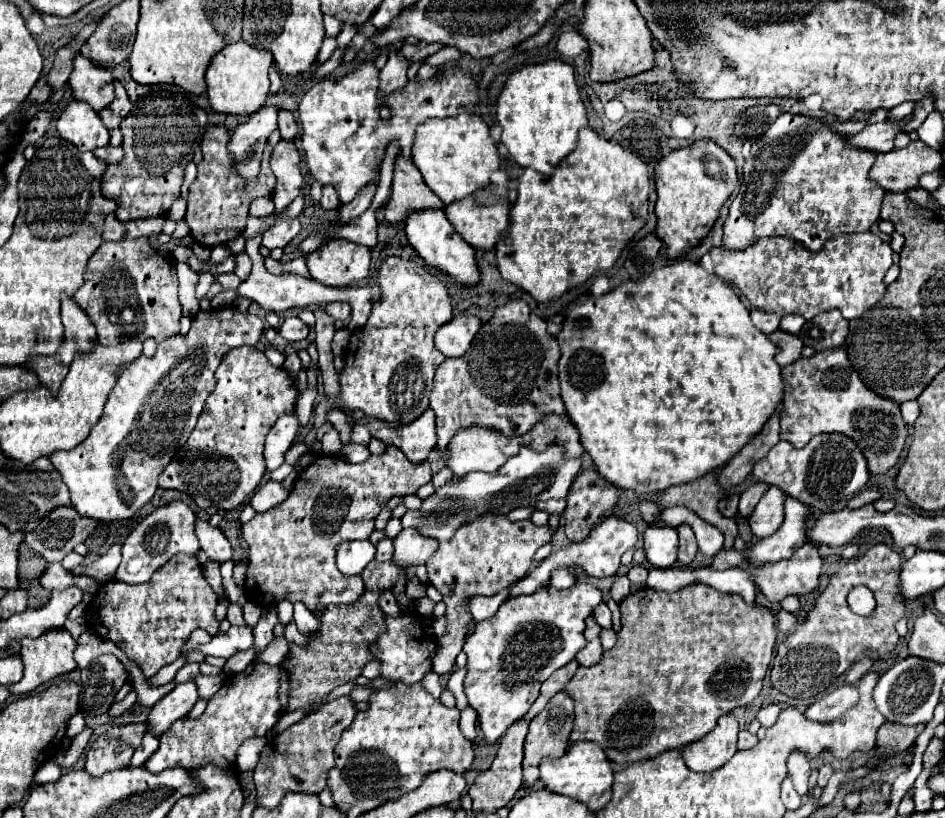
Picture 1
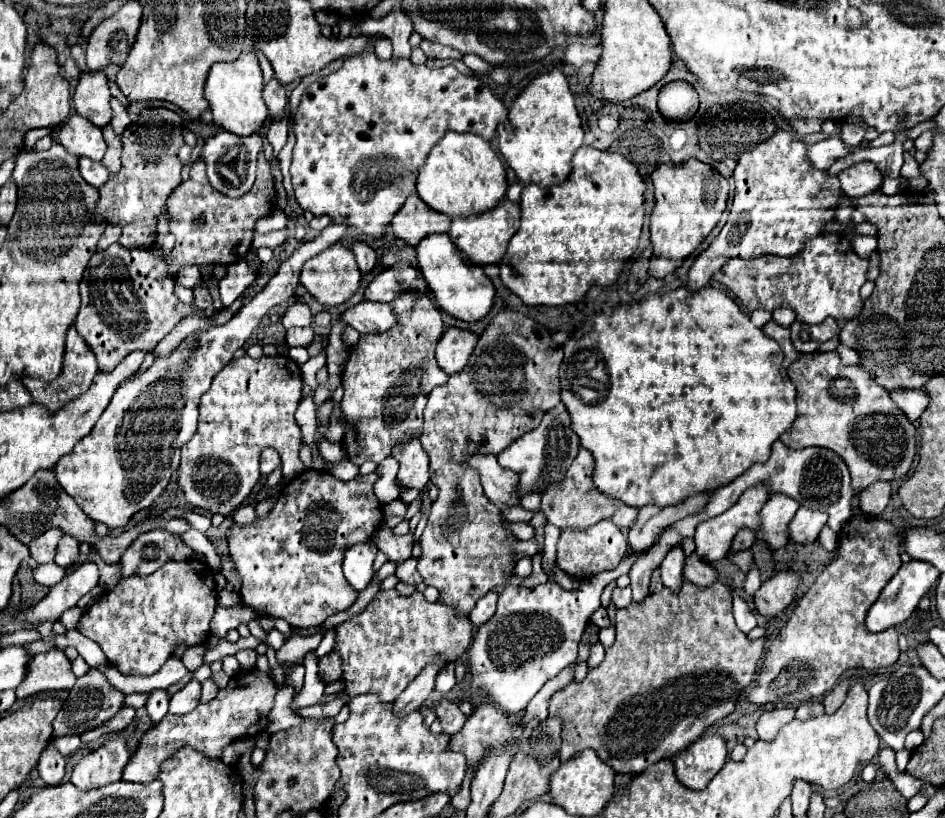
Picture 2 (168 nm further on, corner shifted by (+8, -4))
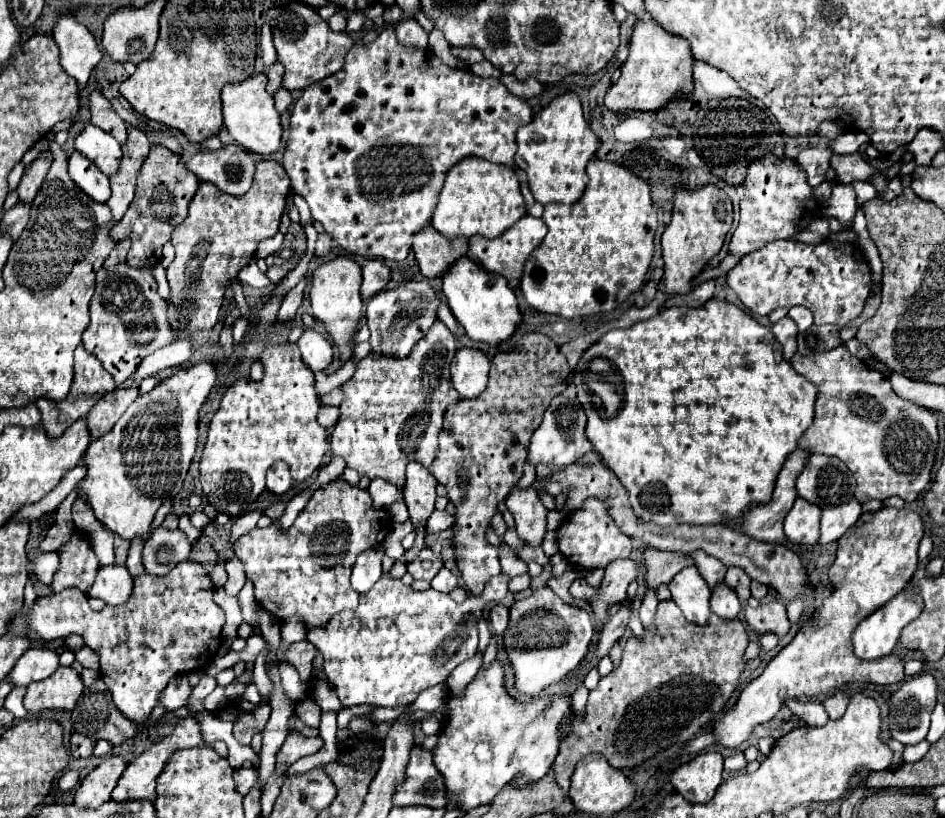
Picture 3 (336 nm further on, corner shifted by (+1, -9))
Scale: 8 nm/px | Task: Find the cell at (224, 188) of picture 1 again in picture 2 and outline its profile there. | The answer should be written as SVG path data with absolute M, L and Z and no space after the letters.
M198 160L192 166L190 178L182 182L166 202L168 228L176 236L176 246L166 260L166 272L176 278L184 266L220 264L230 266L242 260L252 244L254 226L260 218L276 210L276 188L272 184L272 172L266 160L258 162L258 176L250 192L240 198L228 198L216 192L206 176L206 164Z

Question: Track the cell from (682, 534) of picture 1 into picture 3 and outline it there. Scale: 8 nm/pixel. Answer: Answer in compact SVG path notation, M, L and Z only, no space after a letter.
M719 581L711 591L711 611L719 617L739 617L741 601L725 581Z

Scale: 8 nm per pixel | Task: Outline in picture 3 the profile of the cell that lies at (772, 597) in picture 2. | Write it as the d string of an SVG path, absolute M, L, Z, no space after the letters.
M761 605L757 609L745 609L745 619L757 633L773 631L779 637L785 635L791 627L783 605Z

